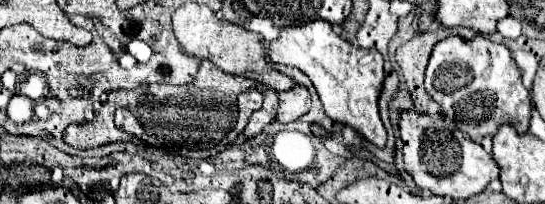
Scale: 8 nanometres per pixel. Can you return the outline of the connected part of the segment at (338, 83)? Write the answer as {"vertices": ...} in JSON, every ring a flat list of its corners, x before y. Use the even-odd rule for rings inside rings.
{"vertices":[[313,20,303,26,281,28,281,36,269,44,269,56,275,64,295,66,313,82,325,114,345,126,351,126,361,138,385,148,387,130,379,116,379,96,383,90,383,58,377,50,355,48,331,30,327,20]]}

